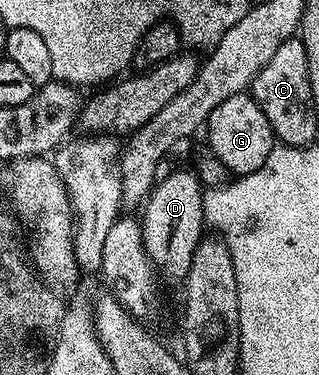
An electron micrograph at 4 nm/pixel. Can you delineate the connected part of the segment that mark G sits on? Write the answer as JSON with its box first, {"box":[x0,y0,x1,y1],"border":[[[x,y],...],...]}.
{"box":[207,94,275,176],"border":[[[242,94],[227,98],[227,102],[219,102],[215,110],[211,110],[207,133],[207,146],[229,168],[230,173],[246,176],[257,172],[263,162],[267,162],[267,154],[275,146],[275,137],[271,130],[271,122],[267,122],[267,114],[253,99],[252,95]]]}

